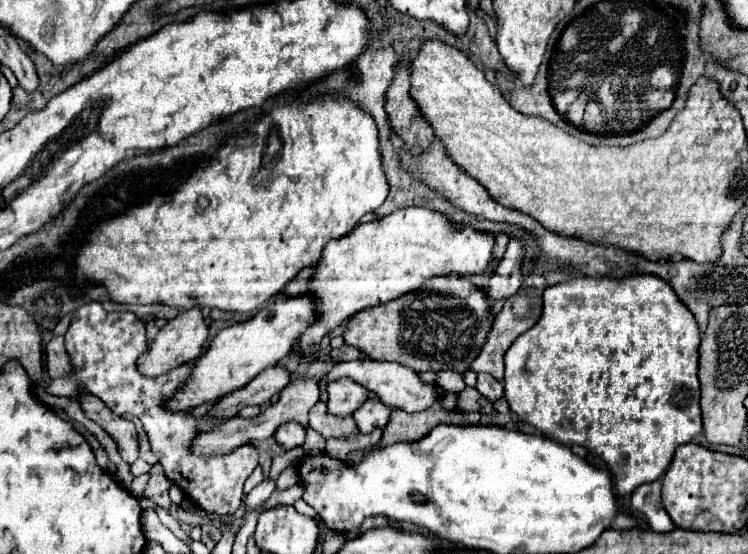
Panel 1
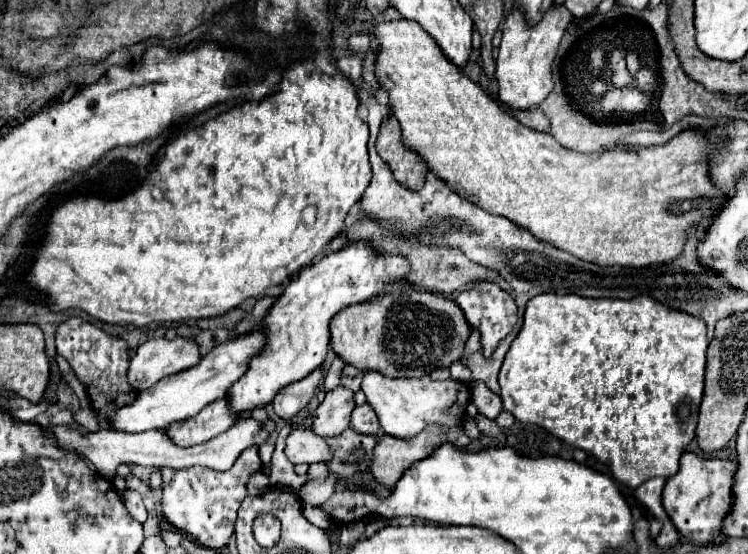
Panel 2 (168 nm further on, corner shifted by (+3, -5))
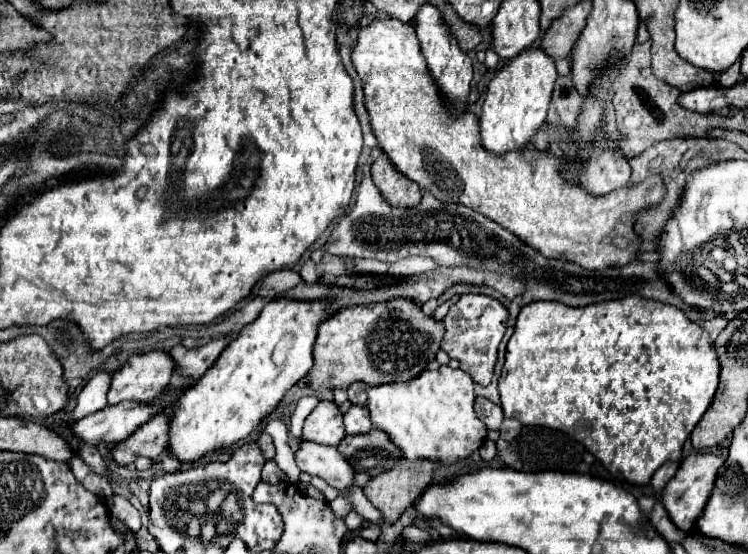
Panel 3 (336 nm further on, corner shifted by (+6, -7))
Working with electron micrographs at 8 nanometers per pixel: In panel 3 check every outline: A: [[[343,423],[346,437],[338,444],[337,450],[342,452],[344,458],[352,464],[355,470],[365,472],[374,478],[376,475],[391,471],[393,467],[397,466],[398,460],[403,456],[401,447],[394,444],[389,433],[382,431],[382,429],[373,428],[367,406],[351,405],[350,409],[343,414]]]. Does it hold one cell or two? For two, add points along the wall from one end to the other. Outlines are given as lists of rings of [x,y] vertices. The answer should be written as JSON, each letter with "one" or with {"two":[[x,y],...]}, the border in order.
{"A":{"two":[[373,428],[368,432],[346,435]]}}

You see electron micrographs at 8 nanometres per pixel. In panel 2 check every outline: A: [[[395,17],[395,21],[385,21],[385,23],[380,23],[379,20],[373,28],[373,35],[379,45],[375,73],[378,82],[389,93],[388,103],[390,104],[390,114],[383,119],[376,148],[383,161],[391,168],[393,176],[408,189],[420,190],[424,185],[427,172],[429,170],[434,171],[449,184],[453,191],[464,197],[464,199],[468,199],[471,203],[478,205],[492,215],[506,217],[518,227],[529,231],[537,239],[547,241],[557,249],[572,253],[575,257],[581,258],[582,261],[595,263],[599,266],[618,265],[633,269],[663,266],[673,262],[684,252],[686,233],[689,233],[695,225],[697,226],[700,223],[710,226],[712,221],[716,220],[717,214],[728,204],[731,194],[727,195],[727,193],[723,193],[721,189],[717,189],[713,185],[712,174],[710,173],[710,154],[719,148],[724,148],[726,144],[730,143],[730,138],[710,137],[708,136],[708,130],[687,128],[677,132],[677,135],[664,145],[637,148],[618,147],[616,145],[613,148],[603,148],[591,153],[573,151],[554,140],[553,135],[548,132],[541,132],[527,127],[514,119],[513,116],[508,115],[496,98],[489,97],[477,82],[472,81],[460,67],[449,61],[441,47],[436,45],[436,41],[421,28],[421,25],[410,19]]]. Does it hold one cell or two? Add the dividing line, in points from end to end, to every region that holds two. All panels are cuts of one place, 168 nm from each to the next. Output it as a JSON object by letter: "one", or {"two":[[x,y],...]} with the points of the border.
{"A":{"two":[[390,114],[398,121],[402,140],[424,160],[429,169]]}}

